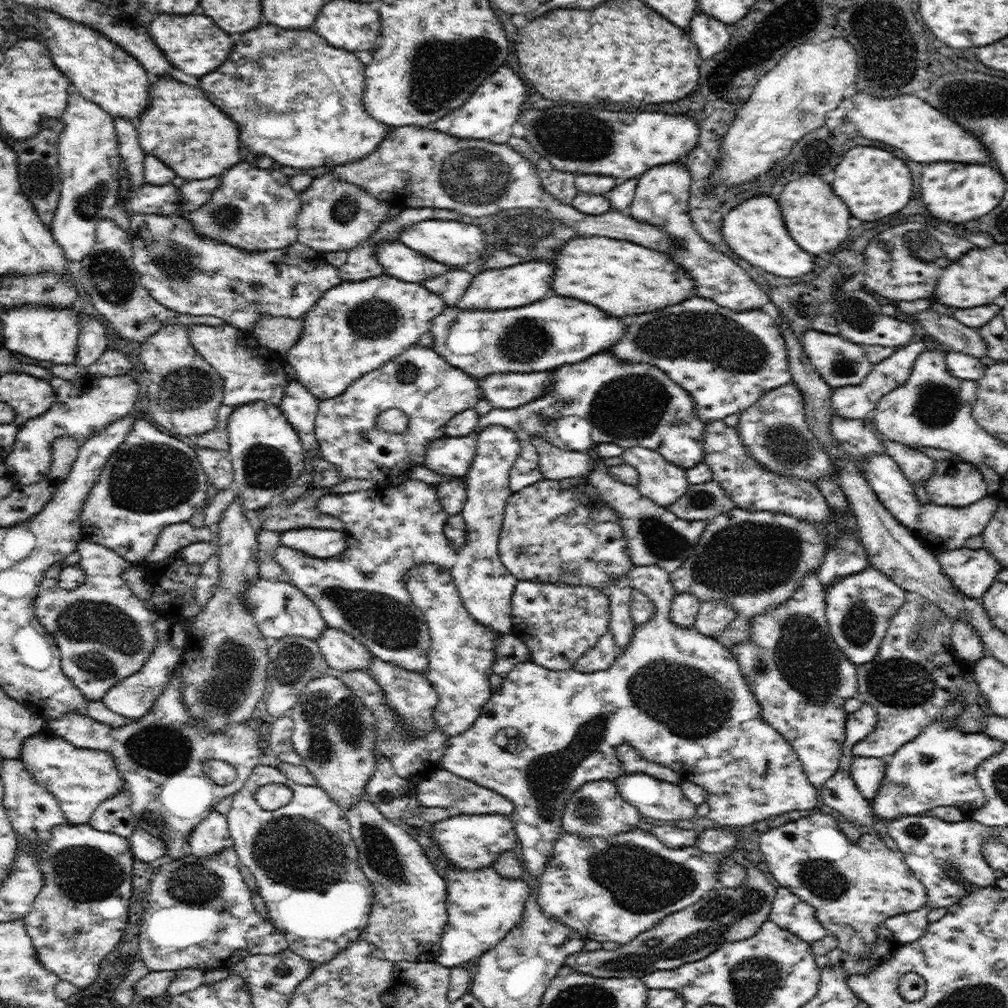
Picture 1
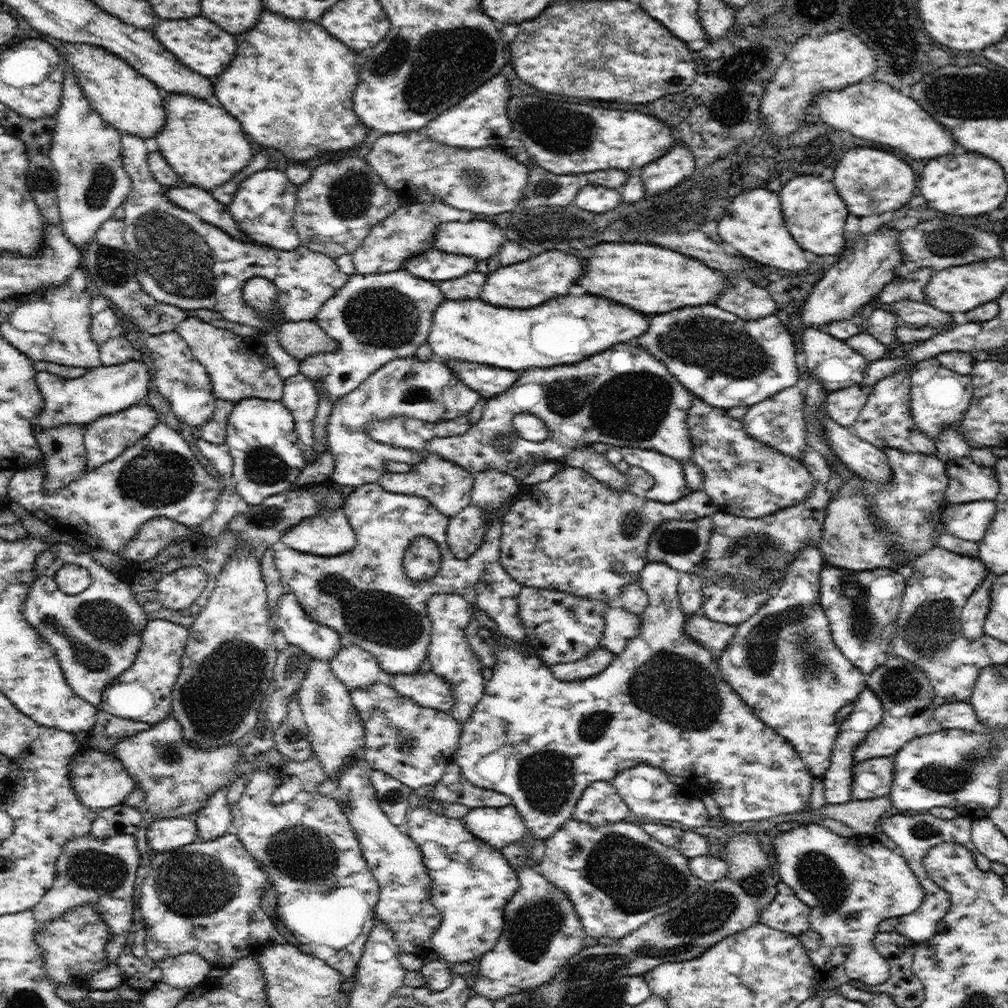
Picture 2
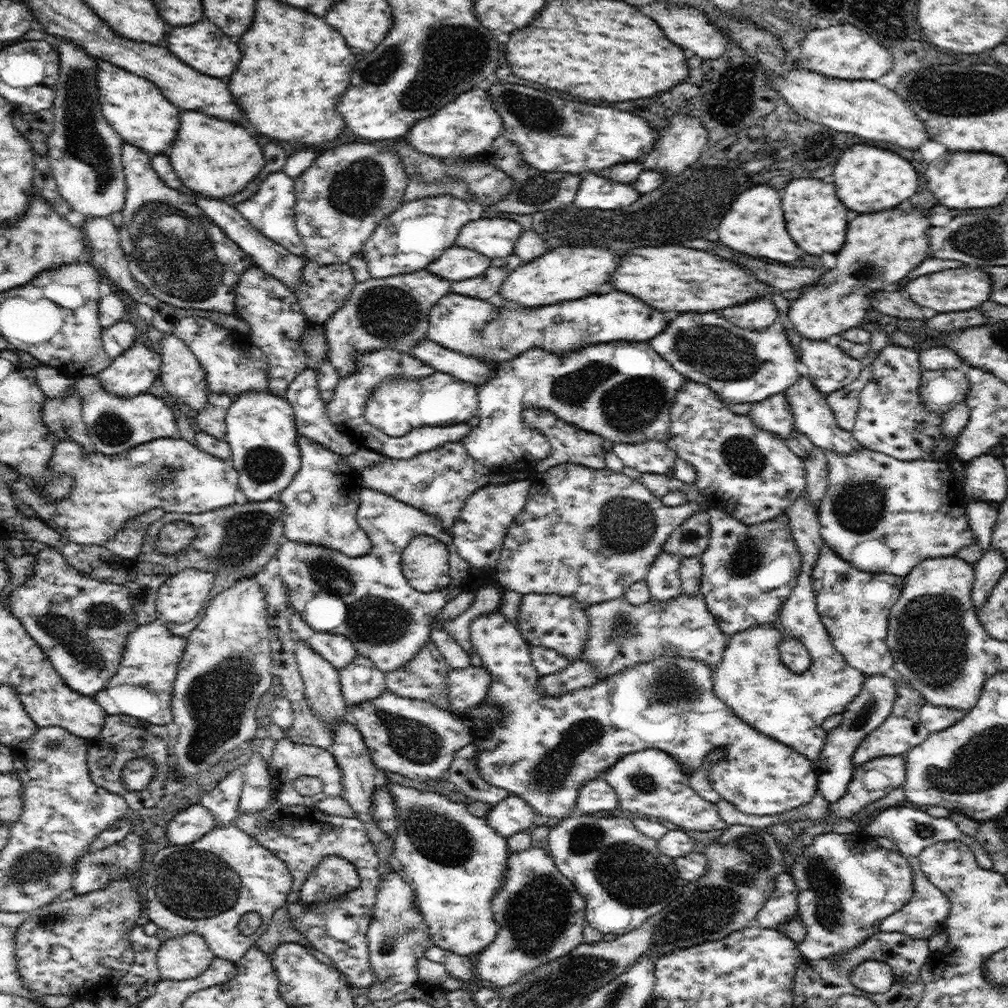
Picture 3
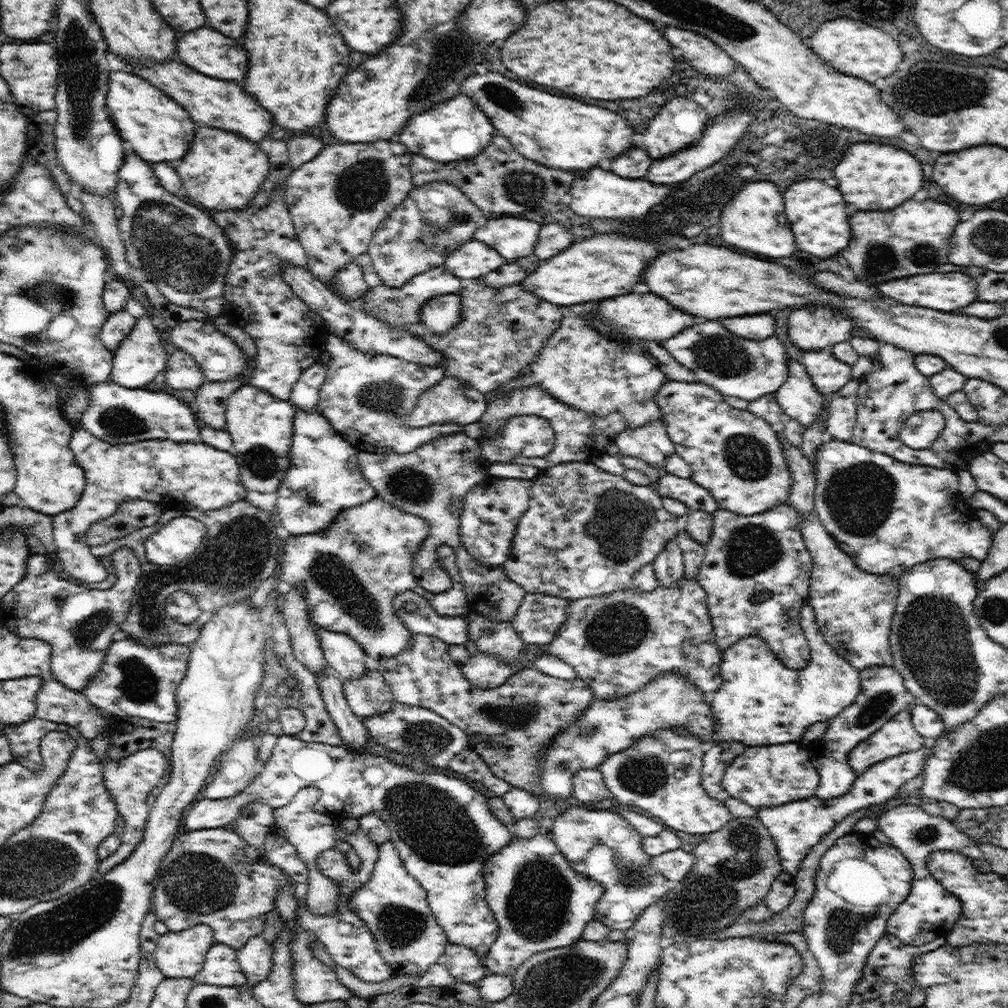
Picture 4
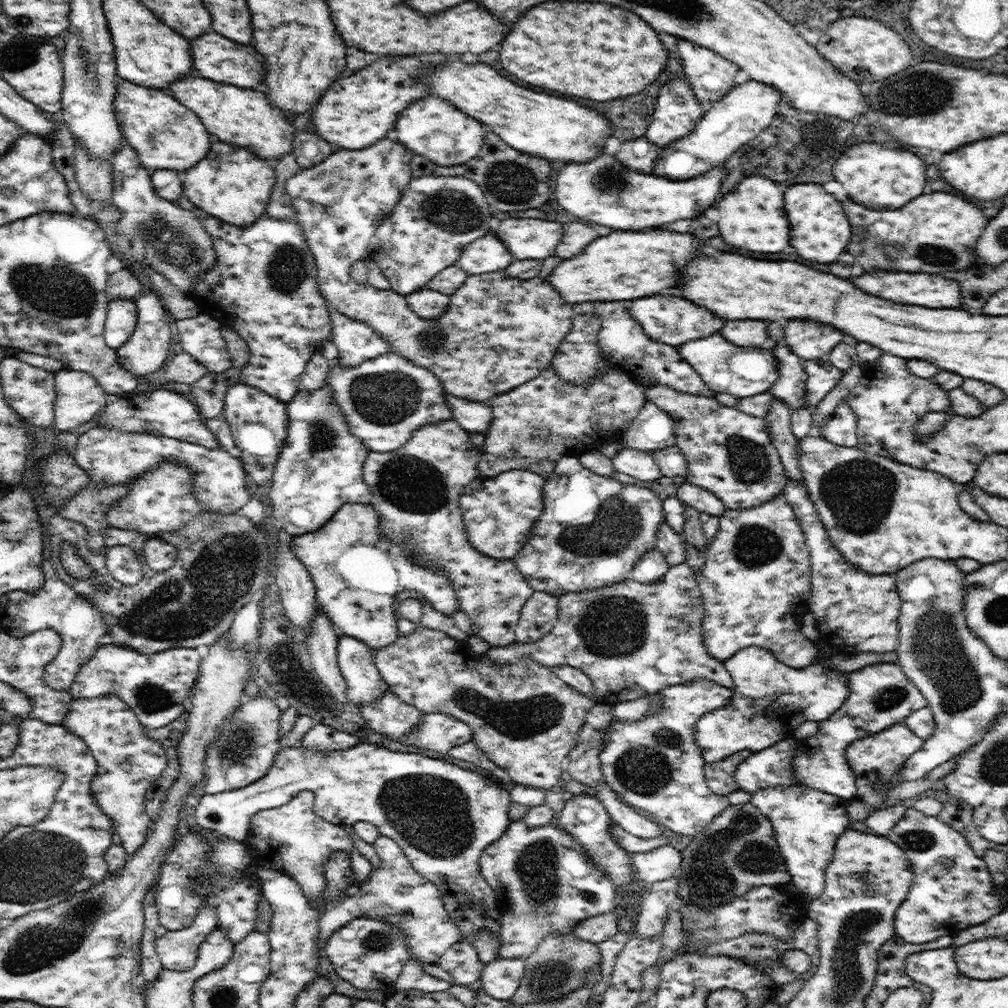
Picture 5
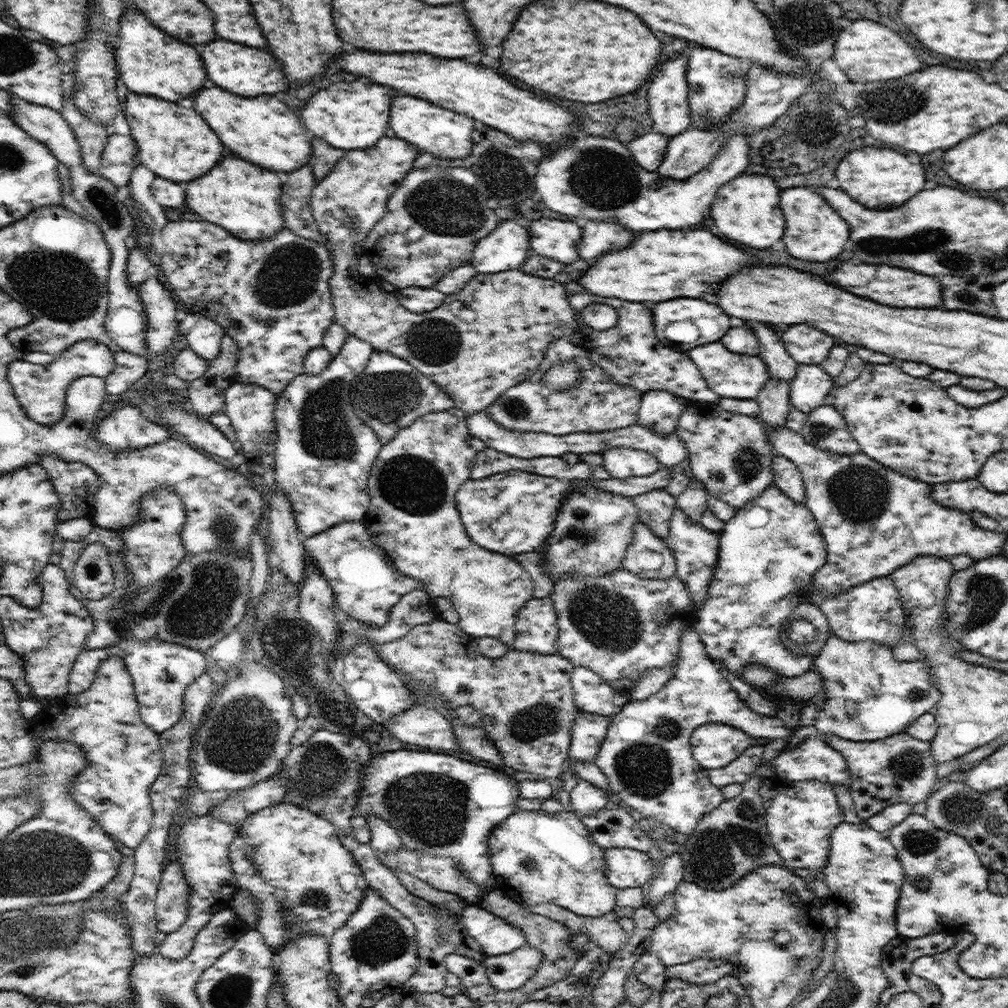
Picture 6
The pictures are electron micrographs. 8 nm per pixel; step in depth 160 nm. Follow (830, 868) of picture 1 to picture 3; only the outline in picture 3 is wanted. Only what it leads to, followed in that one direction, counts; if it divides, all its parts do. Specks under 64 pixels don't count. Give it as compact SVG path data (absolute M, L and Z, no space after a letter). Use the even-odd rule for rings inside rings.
M862 830L849 834L819 834L810 847L796 858L788 872L799 888L797 912L806 926L807 935L802 943L797 943L797 947L805 960L835 958L843 956L851 948L856 948L869 936L881 932L880 923L906 906L914 892L910 864L898 852L882 848L875 837ZM877 959L859 964L851 973L851 981L865 992L876 994L890 990L894 984L894 975L890 966Z

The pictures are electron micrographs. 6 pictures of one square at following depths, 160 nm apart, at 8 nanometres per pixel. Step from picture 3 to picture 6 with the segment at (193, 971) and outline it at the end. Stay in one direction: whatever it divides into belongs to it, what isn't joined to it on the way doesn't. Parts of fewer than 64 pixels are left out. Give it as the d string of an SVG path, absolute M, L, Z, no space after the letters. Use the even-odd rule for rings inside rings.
M188 816L188 822L181 825L177 835L178 863L182 867L184 878L191 890L186 922L175 932L168 934L162 943L157 945L156 952L166 958L181 959L193 947L198 932L210 922L213 914L233 906L235 894L240 889L230 863L230 845L238 835L238 828L210 816Z

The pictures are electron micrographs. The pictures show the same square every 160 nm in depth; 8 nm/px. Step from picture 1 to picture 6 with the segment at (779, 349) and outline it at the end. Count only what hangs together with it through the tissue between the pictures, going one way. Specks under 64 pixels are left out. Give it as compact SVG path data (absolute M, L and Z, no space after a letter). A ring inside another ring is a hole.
M710 342L703 346L696 346L687 353L700 370L708 387L722 398L753 400L768 382L768 366L759 356L730 352L722 345L722 342Z

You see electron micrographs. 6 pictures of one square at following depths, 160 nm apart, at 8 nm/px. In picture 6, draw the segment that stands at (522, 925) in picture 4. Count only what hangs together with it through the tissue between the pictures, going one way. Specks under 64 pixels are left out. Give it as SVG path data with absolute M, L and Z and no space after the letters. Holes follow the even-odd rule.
M517 809L492 832L488 848L496 888L526 910L532 905L552 903L578 916L594 917L608 914L616 906L617 888L606 880L605 875L605 850L594 842L583 820L572 812L562 810L556 814L542 814L540 809L532 812Z

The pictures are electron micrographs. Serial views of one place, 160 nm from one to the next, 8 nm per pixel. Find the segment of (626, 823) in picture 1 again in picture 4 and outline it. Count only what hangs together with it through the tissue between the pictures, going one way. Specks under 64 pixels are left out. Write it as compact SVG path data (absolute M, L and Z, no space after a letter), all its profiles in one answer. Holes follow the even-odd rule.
M585 768L574 773L572 796L575 803L591 807L593 803L611 798L598 768Z

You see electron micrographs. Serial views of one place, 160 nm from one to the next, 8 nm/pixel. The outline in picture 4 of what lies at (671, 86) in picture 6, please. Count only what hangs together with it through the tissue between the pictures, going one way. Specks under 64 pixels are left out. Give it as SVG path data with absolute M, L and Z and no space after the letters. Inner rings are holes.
M678 96L670 98L656 114L654 122L650 122L645 135L644 146L652 160L658 160L674 154L679 150L694 144L702 133L709 127L710 119L706 116L706 111L691 98Z

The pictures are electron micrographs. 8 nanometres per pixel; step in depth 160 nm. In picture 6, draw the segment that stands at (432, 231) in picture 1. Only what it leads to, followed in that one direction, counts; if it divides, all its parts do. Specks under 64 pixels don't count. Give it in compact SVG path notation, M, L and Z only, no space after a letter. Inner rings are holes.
M540 218L525 224L530 233L530 254L544 255L564 264L572 264L581 256L578 252L581 241L581 227L575 222L562 222L562 220L552 220L552 218Z

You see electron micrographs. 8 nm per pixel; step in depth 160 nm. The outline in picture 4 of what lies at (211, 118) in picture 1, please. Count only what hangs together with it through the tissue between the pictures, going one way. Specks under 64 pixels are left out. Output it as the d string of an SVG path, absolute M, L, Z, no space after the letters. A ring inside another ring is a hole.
M197 125L195 132L190 150L175 164L187 195L213 212L244 210L251 206L270 172L271 162L265 146L235 132L212 126ZM204 130L212 132L208 134Z

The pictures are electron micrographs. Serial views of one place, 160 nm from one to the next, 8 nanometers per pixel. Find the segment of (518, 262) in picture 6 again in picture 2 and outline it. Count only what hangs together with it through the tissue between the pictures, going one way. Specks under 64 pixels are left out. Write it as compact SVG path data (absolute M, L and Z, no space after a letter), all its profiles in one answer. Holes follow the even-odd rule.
M431 248L413 256L402 269L411 272L415 277L436 282L454 280L470 274L475 270L477 261L474 257L450 254Z

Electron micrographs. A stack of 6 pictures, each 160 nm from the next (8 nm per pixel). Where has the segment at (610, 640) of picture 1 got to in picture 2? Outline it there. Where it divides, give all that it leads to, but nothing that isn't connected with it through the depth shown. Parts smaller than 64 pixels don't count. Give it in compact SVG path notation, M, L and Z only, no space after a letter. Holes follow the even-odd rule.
M599 646L580 660L560 663L552 666L552 669L558 680L570 682L600 674L614 660L614 657L614 653L603 646Z

